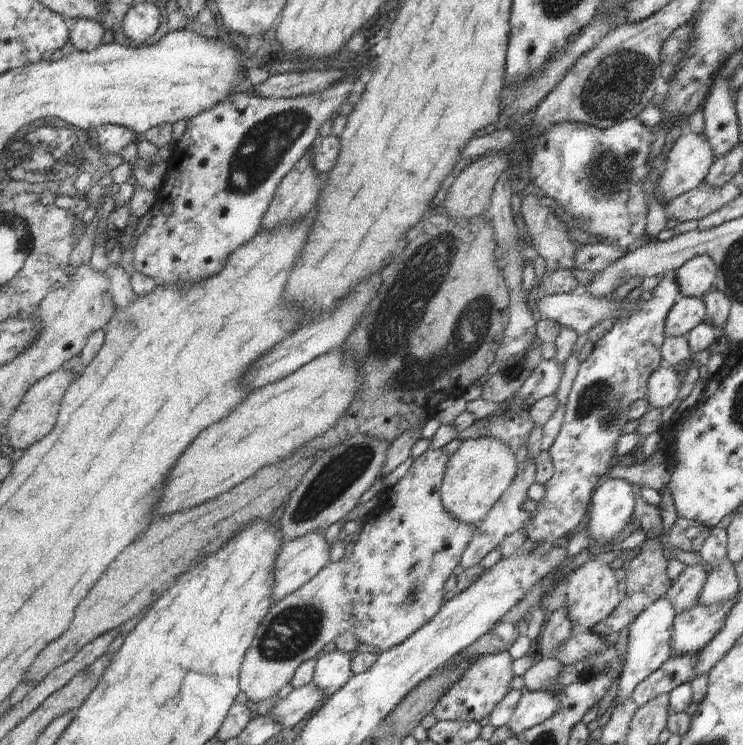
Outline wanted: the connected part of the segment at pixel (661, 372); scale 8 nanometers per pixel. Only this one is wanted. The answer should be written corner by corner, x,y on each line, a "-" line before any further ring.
661,365
649,375
645,399
651,409
664,409
675,400
685,373
679,365
675,367

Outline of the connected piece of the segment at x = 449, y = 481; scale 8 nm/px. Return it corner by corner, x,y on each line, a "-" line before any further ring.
469,438
462,442
451,456
444,483
441,485
445,508
467,524
480,524
487,518
491,508
508,492
517,476
518,463
515,452
499,438

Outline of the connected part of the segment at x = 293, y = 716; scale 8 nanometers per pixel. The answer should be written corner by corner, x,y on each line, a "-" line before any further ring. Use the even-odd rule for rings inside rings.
315,682
293,690
277,704
274,703
271,711
275,720
285,728
293,728
299,722
308,720
309,716
319,710
325,701
319,686

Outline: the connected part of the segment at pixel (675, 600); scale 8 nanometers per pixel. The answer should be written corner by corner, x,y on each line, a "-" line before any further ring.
687,559
686,568
670,583
670,588
665,592
665,598
671,602
675,614
681,614
697,604
699,592
707,576
703,567
699,564
693,565

